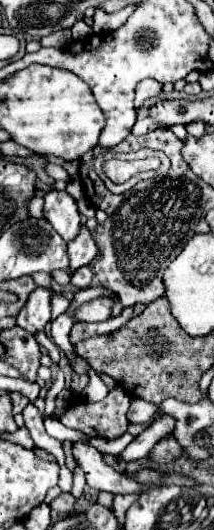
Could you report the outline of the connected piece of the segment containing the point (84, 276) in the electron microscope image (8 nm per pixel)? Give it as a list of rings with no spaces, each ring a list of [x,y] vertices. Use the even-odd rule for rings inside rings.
[[[80,266],[78,270],[70,272],[72,276],[72,286],[74,288],[88,288],[92,284],[92,266]]]

